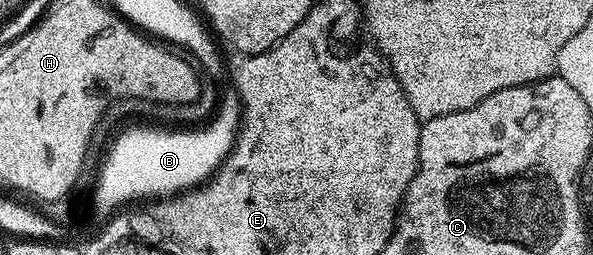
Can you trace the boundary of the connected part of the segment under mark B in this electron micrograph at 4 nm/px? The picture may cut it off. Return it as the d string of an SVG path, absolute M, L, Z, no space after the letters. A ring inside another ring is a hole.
M224 92L220 96L216 113L204 125L186 129L160 129L147 125L133 125L124 128L121 131L124 132L116 137L97 179L93 193L94 215L101 219L100 221L105 221L124 205L136 201L172 197L176 193L184 192L205 182L212 173L218 170L230 153L242 121L242 105L238 94L230 92L227 94Z

